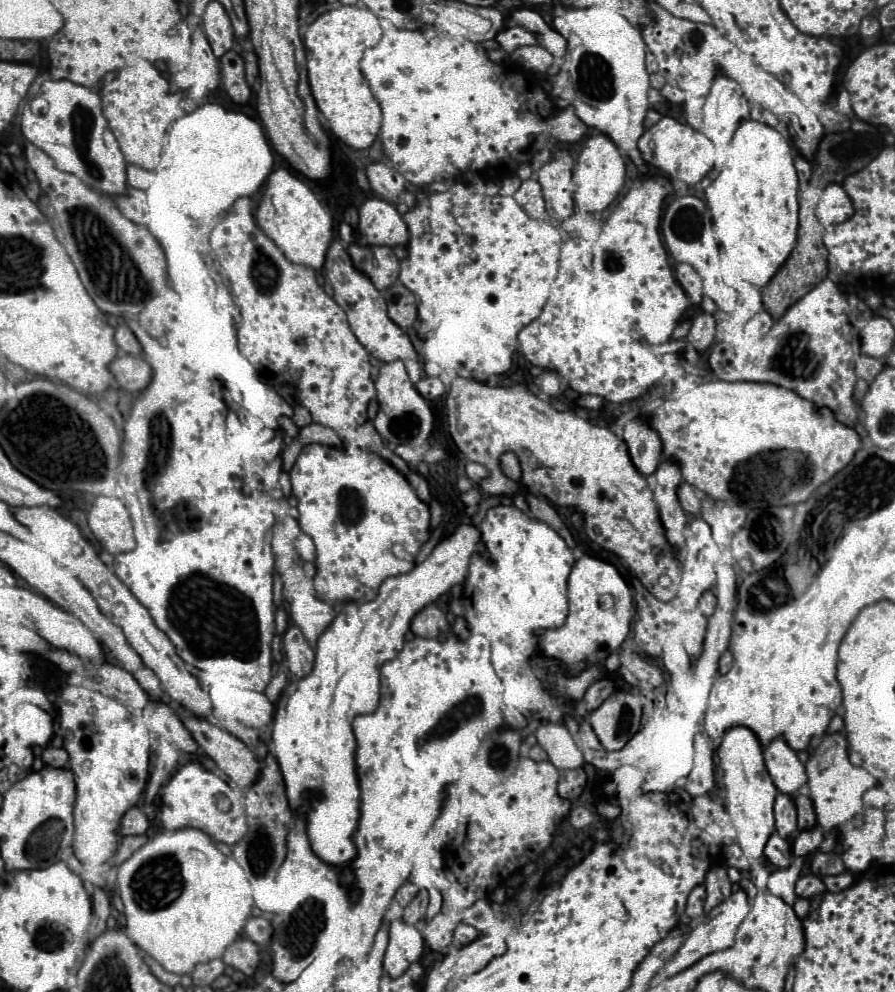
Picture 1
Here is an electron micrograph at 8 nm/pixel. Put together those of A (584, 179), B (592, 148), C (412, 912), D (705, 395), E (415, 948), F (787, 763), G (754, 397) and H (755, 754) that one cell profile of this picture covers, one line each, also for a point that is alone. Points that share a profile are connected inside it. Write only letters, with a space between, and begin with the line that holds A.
A B
C
D G
E
F
H

